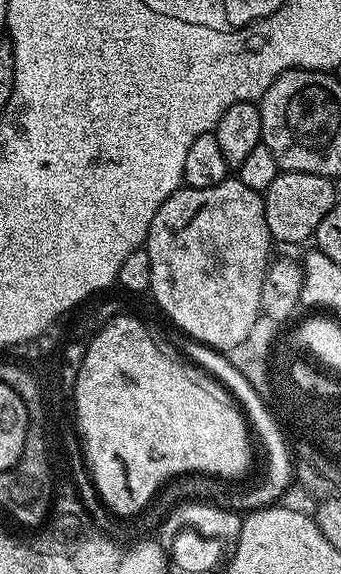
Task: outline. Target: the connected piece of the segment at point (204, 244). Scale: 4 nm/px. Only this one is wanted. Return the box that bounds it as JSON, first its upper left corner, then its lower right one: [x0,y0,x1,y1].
[148,177,274,353]

